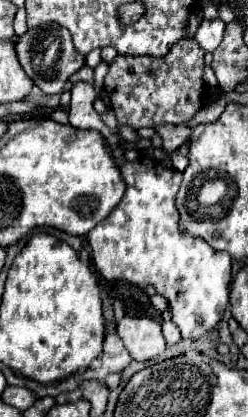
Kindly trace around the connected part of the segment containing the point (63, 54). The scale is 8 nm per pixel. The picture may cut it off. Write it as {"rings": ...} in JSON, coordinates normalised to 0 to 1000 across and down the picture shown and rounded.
{"rings":[[[177,58],[169,67],[113,72],[89,91],[73,91],[65,125],[105,182],[185,225],[250,225],[274,187],[347,158],[347,134],[306,125],[282,77],[234,58]]]}

